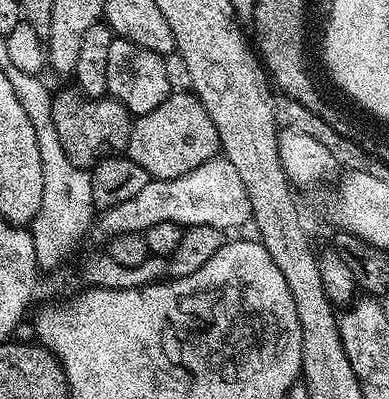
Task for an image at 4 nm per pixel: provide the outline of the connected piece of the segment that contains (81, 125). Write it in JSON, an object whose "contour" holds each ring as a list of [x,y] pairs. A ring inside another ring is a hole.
{"contour":[[[76,89],[57,91],[53,95],[51,117],[54,118],[55,130],[59,133],[59,142],[72,165],[91,169],[107,157],[128,152],[134,116],[129,114],[118,99],[86,99]]]}

